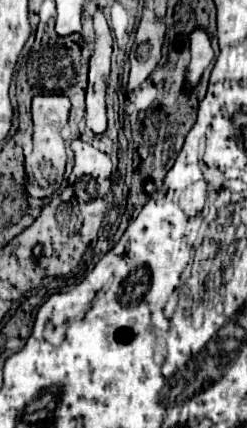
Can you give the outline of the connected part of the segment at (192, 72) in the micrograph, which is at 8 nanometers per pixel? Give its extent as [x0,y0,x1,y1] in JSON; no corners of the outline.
[187,27,213,87]

